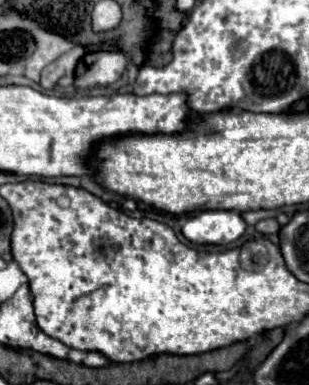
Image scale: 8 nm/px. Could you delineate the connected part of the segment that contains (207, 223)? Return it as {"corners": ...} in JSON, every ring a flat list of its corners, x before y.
{"corners":[[199,211,181,227,183,235,199,245,227,245,237,241,247,229,239,211]]}

